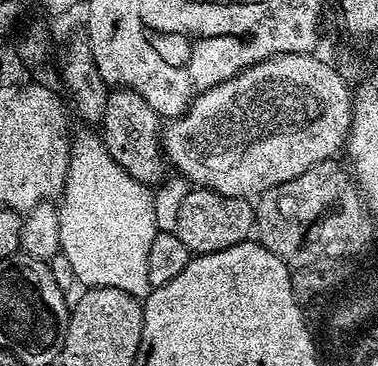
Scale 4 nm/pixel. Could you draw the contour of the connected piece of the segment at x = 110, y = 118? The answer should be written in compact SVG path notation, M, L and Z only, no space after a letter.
M116 87L108 94L101 138L113 161L117 161L117 165L121 165L121 169L125 169L137 181L156 185L169 172L167 157L161 146L161 117L151 108L149 101L141 97L141 93L128 87Z

